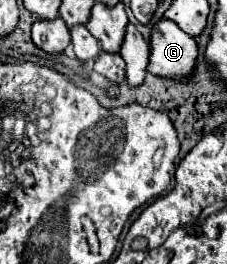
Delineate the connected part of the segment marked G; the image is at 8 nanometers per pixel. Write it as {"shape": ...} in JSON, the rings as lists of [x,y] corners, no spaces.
{"shape":[[[161,18],[151,32],[151,54],[147,70],[165,78],[183,78],[193,72],[195,58],[195,38],[175,26],[173,20]]]}

